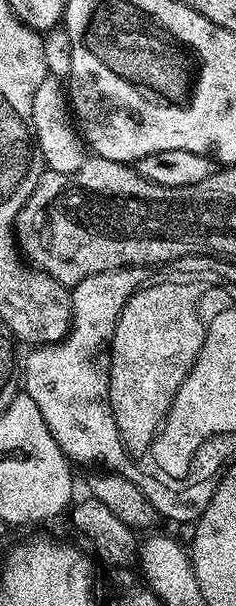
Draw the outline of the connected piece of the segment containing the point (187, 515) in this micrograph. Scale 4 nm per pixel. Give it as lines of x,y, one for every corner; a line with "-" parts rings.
118,268
117,270
109,270
105,274
93,274
89,278
85,278
85,282
74,285
70,289
71,293
71,330
67,333
66,340
58,344
44,344
36,347
27,356
27,365
22,365
21,380
25,385
25,391
29,394
29,398
33,398
33,402
37,402
37,410
41,410
41,418
45,418
45,426
49,426
49,434
53,434
53,438
57,438
57,446
61,446
61,450
66,454
67,459
71,461
72,465
79,466
84,464
87,468
99,468
95,470
106,470
111,474
118,474
129,478
129,482
133,482
141,490
141,494
145,494
145,498
149,498
149,502
153,502
153,506
158,510
160,517
164,521
176,520
179,524
190,525
192,522
199,520
201,514
205,514
205,506
209,506
209,502
213,502
213,494
215,493
216,481
214,479
206,480
205,482
197,482
197,486
189,486
188,488
177,488
174,484
162,479
150,476
145,469
142,468
142,463
136,462
127,453
127,447
121,442
121,434
117,430
117,422
113,418
113,410
109,406
109,370
111,369
111,343
113,342
113,334
117,330
117,322
121,318
121,310
125,310
125,302
129,302
129,298
133,298
133,294
139,291
148,283
147,268

